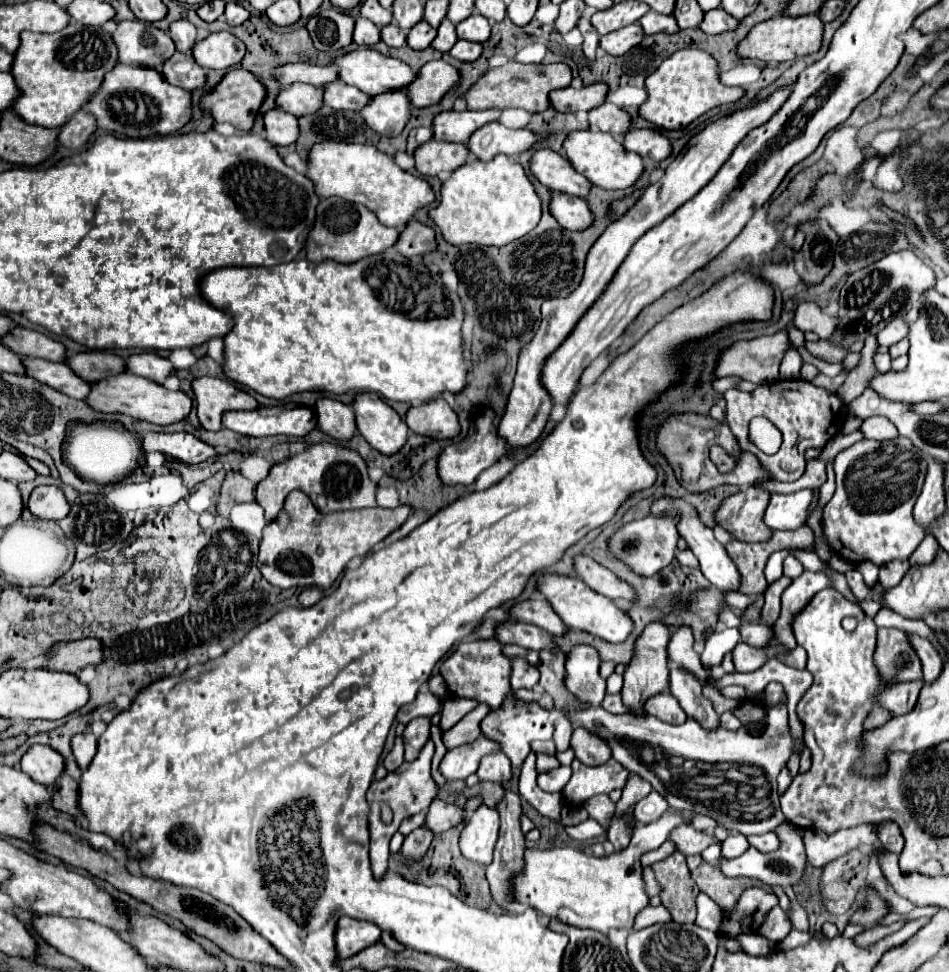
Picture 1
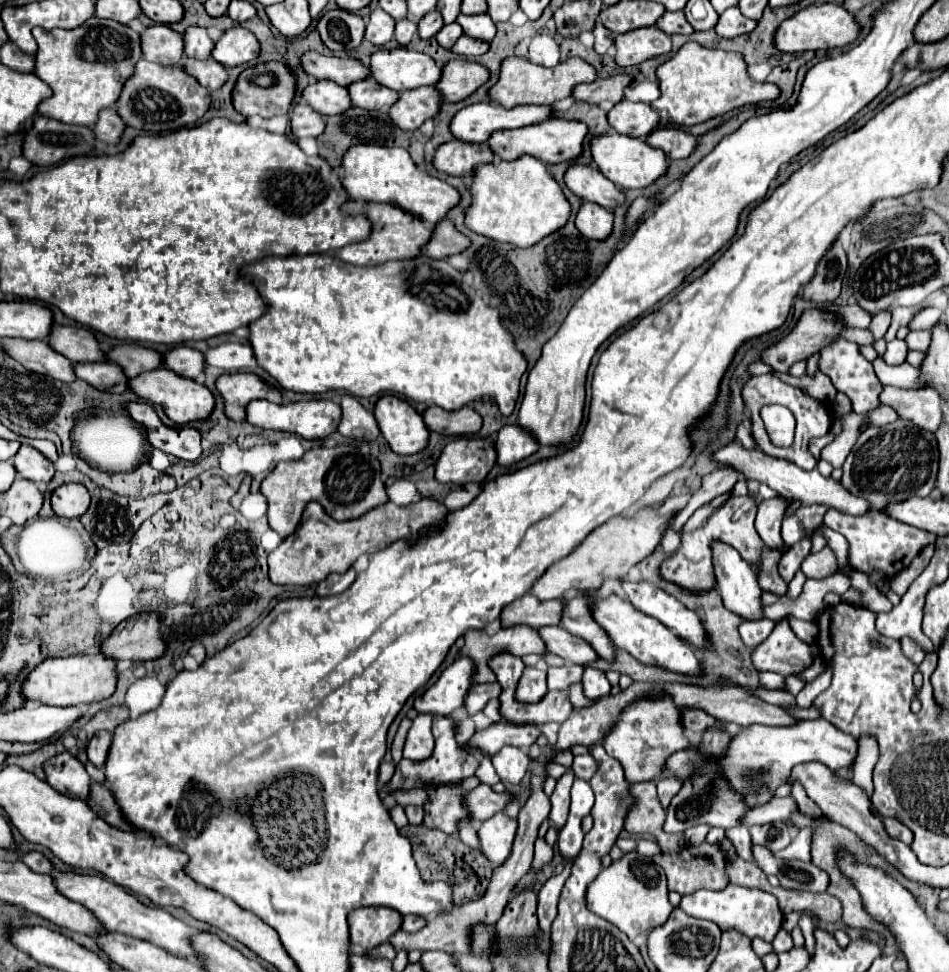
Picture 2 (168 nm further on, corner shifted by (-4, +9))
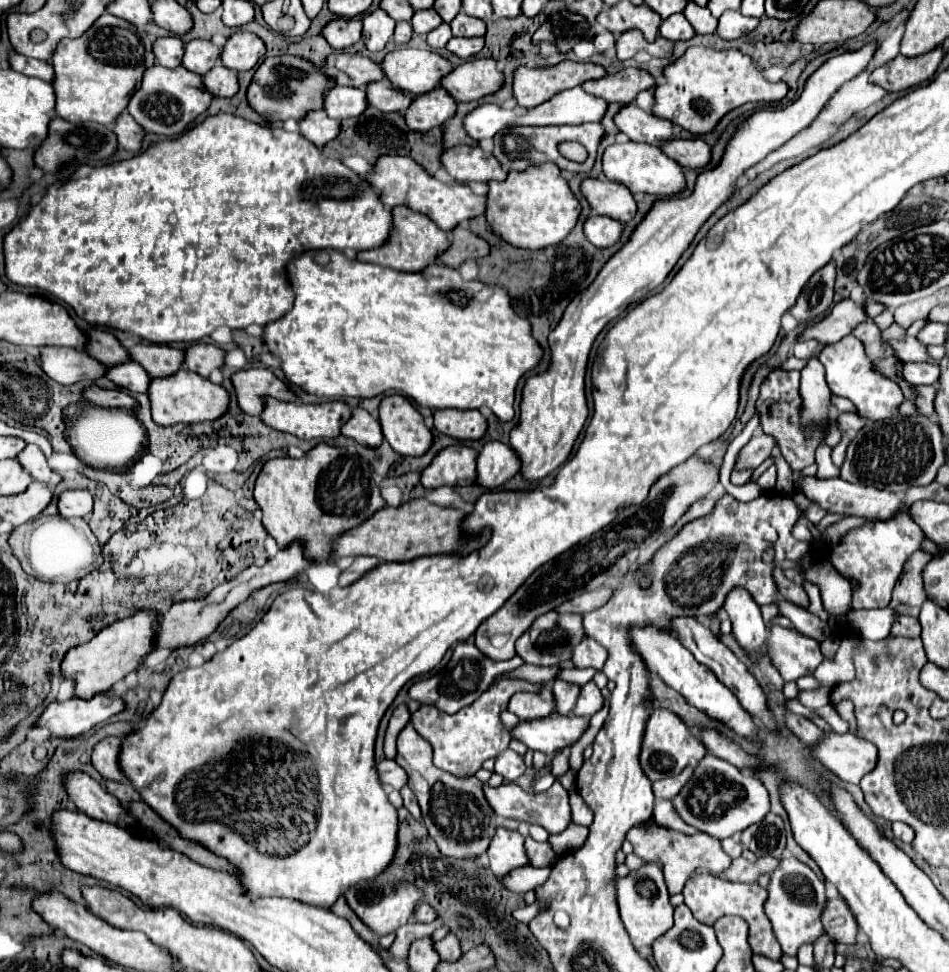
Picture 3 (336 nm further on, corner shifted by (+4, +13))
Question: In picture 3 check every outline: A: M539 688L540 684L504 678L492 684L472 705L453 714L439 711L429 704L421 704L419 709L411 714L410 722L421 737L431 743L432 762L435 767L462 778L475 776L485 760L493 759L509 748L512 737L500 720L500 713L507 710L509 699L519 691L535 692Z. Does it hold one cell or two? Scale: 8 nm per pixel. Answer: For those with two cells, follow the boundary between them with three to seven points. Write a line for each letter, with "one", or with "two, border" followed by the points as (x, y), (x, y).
A: one

